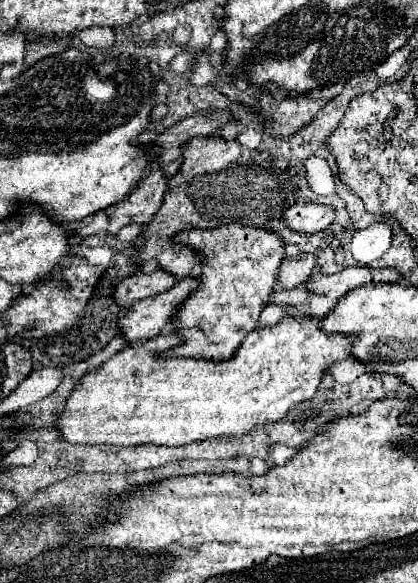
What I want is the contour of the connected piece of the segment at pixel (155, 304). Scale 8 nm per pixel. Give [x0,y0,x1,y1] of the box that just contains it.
[118,277,198,343]

